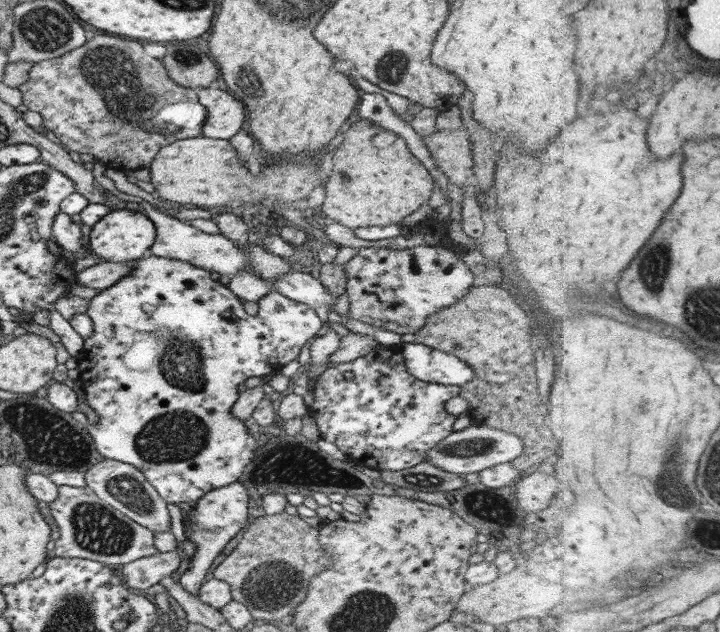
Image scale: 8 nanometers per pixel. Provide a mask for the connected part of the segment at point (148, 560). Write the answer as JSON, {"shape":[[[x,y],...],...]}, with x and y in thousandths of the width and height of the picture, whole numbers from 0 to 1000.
{"shape":[[[246,870],[242,873],[219,872],[211,880],[175,891],[169,899],[172,924],[179,932],[201,938],[225,915],[231,915],[247,902],[251,883],[253,880],[249,880]]]}

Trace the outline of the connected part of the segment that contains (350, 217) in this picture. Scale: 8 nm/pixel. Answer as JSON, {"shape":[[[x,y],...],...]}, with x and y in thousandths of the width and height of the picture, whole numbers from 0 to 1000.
{"shape":[[[511,188],[492,190],[478,209],[478,222],[461,247],[458,285],[451,291],[447,335],[454,348],[488,362],[556,356],[558,345],[572,339],[600,310],[603,285],[581,250],[572,247],[565,225],[553,212],[533,222],[533,212],[540,210]]]}

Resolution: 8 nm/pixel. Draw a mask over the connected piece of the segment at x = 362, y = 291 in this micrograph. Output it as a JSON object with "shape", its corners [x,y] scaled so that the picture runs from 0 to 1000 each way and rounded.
{"shape":[[[510,389],[497,394],[497,402],[476,418],[481,432],[481,456],[486,478],[485,500],[492,506],[517,513],[531,522],[542,522],[550,528],[576,527],[589,511],[597,497],[608,497],[611,491],[628,484],[631,476],[643,470],[654,453],[667,448],[642,413],[642,397],[622,396],[610,389],[575,389],[564,394],[521,392]]]}

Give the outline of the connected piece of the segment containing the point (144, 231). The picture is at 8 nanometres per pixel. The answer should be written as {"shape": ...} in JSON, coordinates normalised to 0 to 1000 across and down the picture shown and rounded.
{"shape":[[[182,331],[154,332],[126,358],[124,392],[144,413],[181,415],[206,402],[215,381],[215,354],[207,340]]]}

